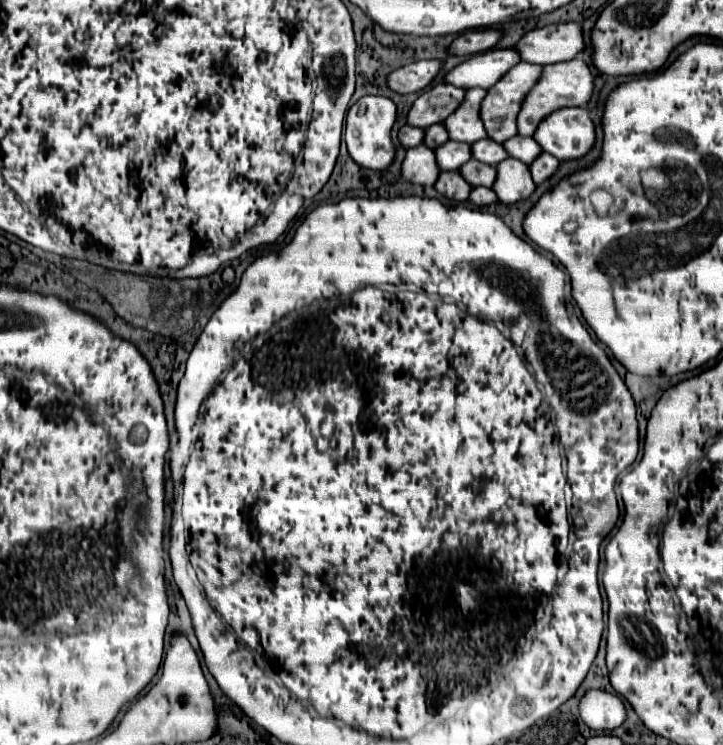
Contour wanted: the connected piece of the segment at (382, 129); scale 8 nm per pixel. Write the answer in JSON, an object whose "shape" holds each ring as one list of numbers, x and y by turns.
{"shape":[[361,97,347,113,345,119,345,143,349,155,365,169,385,169,391,165,395,149,391,141,391,129,397,117,397,107,387,97]]}

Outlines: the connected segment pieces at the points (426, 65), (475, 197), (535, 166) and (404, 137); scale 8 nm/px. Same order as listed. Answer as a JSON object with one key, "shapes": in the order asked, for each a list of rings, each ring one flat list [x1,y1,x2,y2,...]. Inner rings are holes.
{"shapes":[[[417,61,399,67,387,75,387,87,395,93,407,95,427,87,439,71,439,61]],[[473,187,469,193,469,201,475,205,489,205,497,201,497,195,489,187]],[[541,153,533,163,529,163,529,171,533,175,533,181,535,183,543,183,545,179,549,179,555,173,557,165,559,165,559,161,553,155]],[[403,125,399,129,399,143,405,147,405,149,411,149,411,147,417,147,423,139,423,129,419,127,411,127,411,125]]]}

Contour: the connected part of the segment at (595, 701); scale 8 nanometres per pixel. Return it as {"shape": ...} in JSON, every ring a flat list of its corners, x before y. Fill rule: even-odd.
{"shape":[[589,689,579,701,579,713,589,729,615,729,625,721,625,707,615,693]]}

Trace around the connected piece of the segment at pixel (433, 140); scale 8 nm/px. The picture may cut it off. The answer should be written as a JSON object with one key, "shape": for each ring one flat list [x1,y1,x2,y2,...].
{"shape":[[437,123,437,125,431,125,431,127,427,127,425,129,425,139,423,139,423,145,427,145,427,147,439,147,441,143,445,143,449,137,447,137,447,131,445,131,445,127,441,125,441,123]]}

